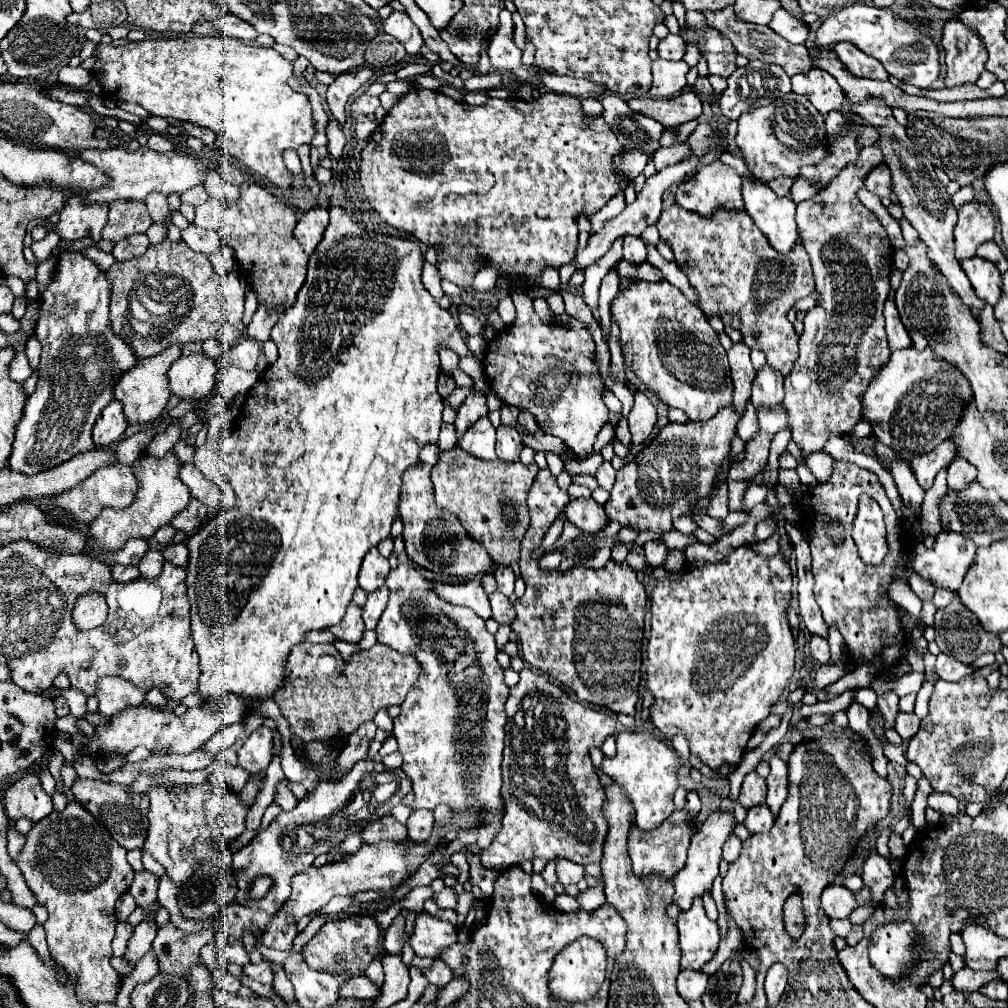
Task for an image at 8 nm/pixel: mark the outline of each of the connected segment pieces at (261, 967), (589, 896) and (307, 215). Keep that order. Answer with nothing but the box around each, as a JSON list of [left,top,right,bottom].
[[244,960,274,984],[576,884,606,912],[294,204,328,254]]

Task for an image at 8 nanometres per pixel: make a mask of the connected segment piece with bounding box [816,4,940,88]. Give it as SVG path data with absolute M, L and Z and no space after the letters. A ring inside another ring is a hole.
M850 4L836 14L830 14L826 18L826 30L822 26L818 28L818 44L820 36L826 42L826 46L832 46L840 40L850 40L856 46L860 46L862 52L874 56L882 62L886 72L890 76L896 76L898 80L912 84L916 88L928 88L938 76L940 76L940 60L938 60L938 46L924 30L914 28L910 20L890 12L888 8L876 8L866 4Z

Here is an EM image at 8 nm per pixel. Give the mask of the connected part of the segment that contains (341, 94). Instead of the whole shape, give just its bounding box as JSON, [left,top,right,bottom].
[328,68,374,126]

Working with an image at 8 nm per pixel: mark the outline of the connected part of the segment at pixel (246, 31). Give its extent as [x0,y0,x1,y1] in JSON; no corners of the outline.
[214,14,258,42]

